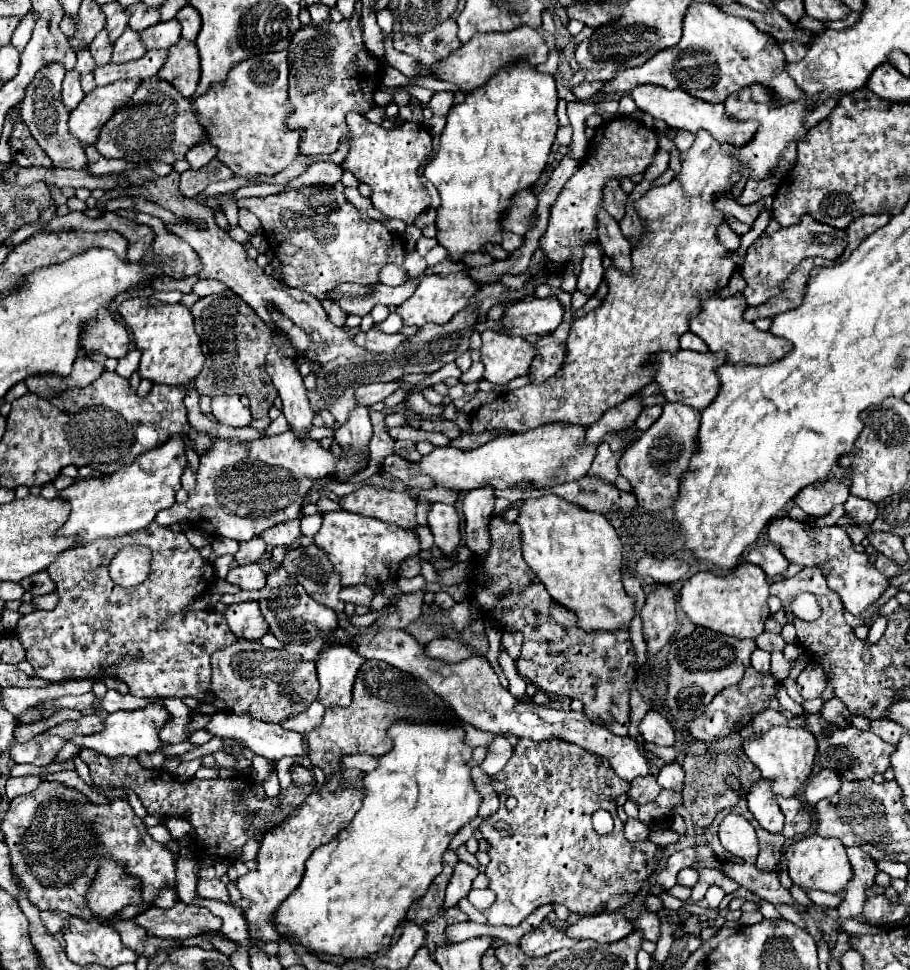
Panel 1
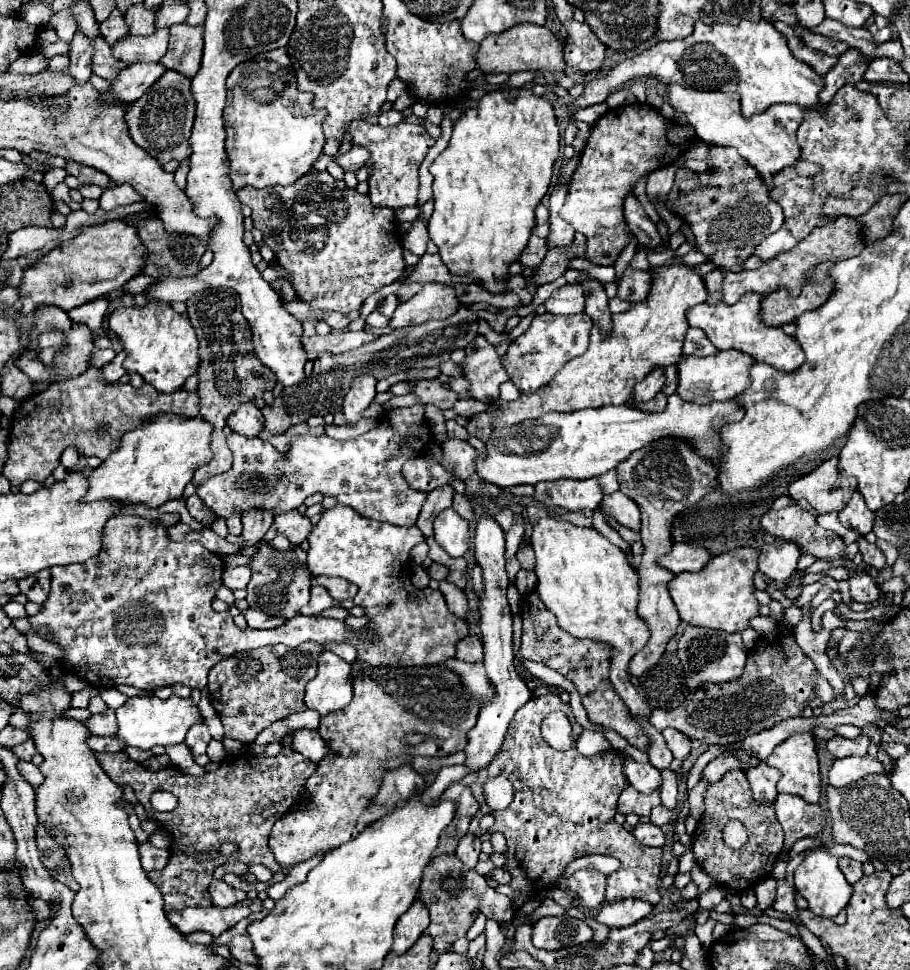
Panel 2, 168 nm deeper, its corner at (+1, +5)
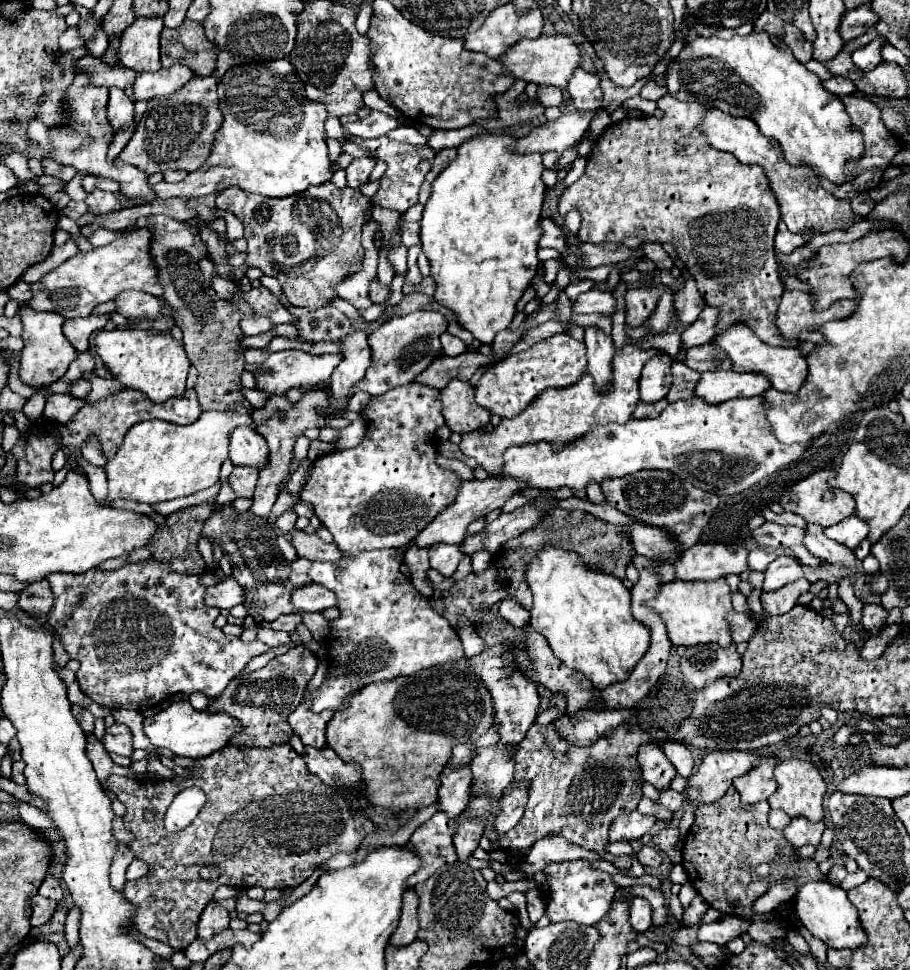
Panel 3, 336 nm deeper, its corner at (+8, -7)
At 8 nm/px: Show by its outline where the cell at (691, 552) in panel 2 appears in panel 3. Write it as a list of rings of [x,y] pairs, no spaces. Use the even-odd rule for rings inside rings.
[[[697,543],[691,549],[687,549],[681,559],[675,563],[677,569],[677,579],[683,581],[711,581],[711,579],[719,579],[731,573],[743,573],[749,569],[747,565],[747,555],[749,551],[743,545],[737,543]]]

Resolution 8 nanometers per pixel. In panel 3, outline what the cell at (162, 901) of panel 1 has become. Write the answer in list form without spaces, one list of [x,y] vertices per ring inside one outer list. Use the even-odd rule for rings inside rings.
[[[289,743],[259,749],[245,745],[227,745],[219,753],[213,753],[207,759],[195,761],[195,777],[181,779],[175,783],[171,779],[149,779],[135,781],[129,777],[111,775],[107,787],[117,795],[117,799],[127,807],[123,817],[125,827],[135,835],[129,843],[129,849],[135,857],[143,859],[149,865],[149,873],[137,881],[125,883],[125,897],[135,907],[135,927],[141,935],[153,937],[161,943],[167,943],[175,951],[183,951],[197,939],[197,921],[205,905],[213,899],[213,893],[219,885],[231,887],[263,887],[263,889],[289,889],[307,881],[311,873],[339,853],[355,853],[367,833],[373,831],[371,819],[361,811],[351,809],[349,801],[335,789],[327,787],[313,773],[309,773],[305,759],[297,755]],[[187,787],[199,787],[205,791],[207,801],[199,811],[195,821],[177,833],[169,833],[163,827],[163,817],[175,795]],[[145,811],[155,813],[155,821],[145,821]],[[213,865],[219,869],[219,879],[207,883],[199,877],[201,867]]]

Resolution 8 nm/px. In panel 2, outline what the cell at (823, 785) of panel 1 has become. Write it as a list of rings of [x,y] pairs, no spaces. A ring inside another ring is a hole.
[[[870,755],[866,757],[844,757],[836,759],[828,771],[828,785],[832,787],[844,787],[852,781],[862,779],[864,775],[870,773],[884,773],[890,775],[892,769],[884,767],[878,759],[872,759]]]

